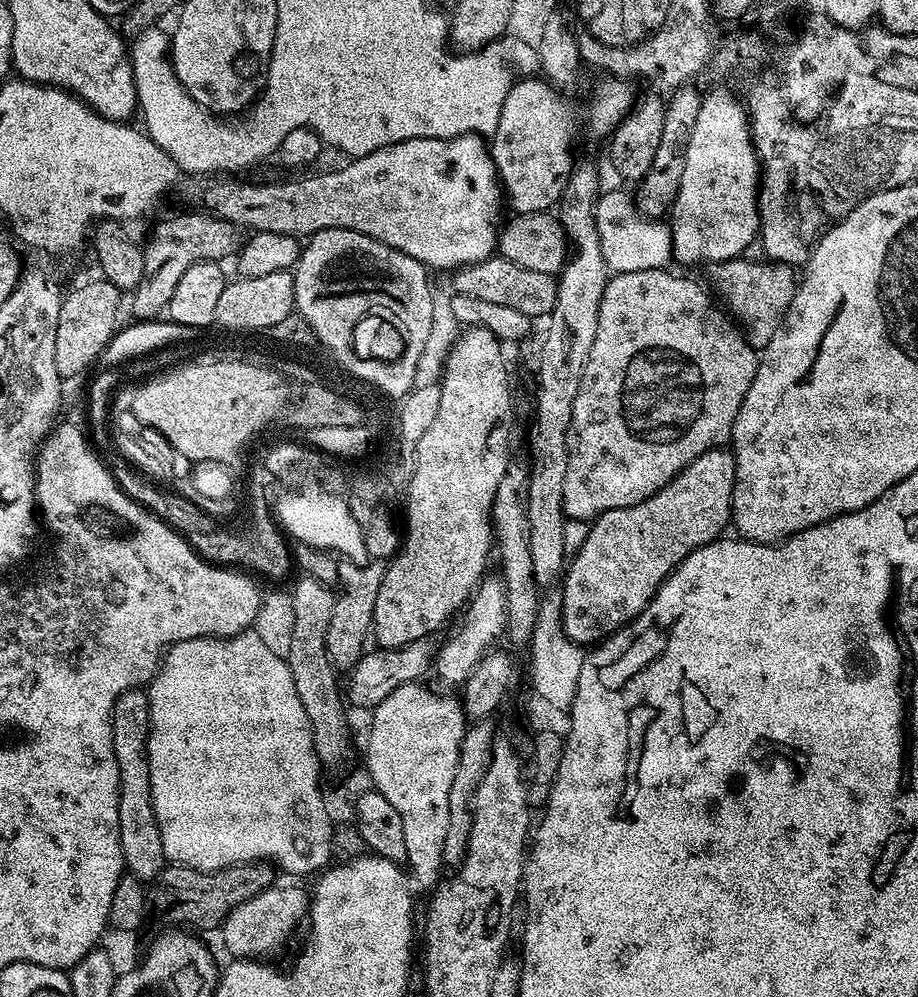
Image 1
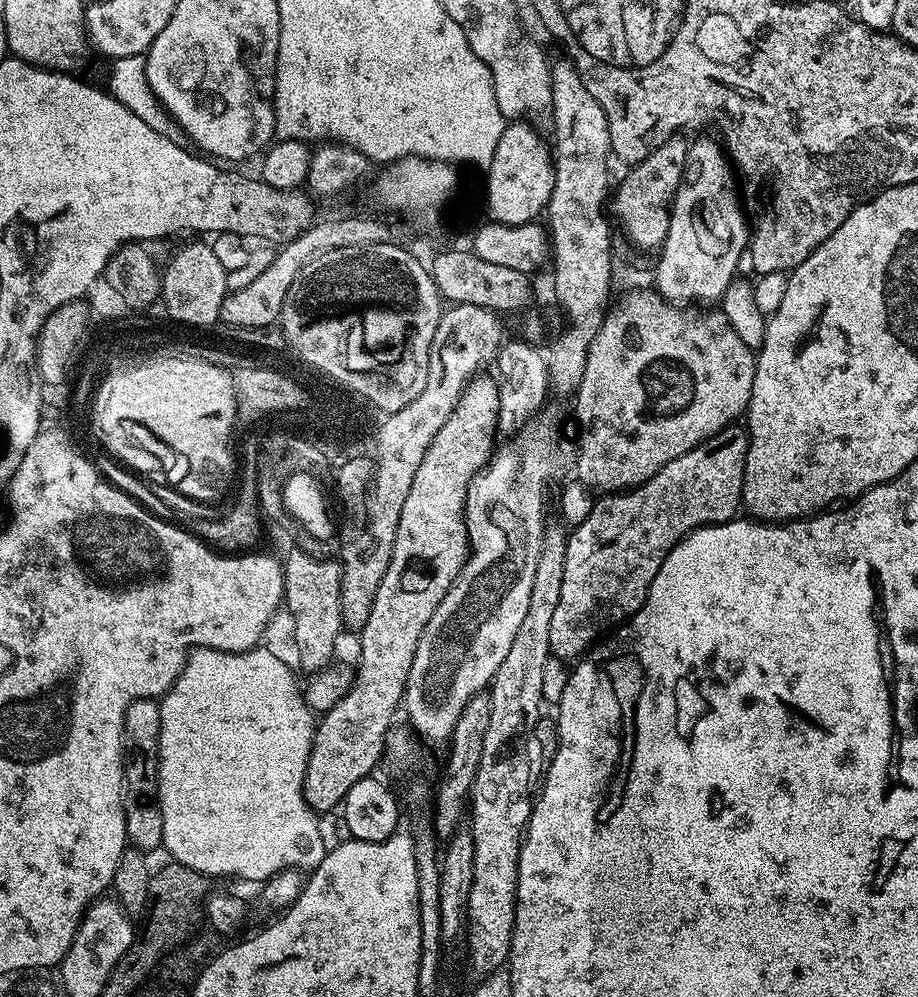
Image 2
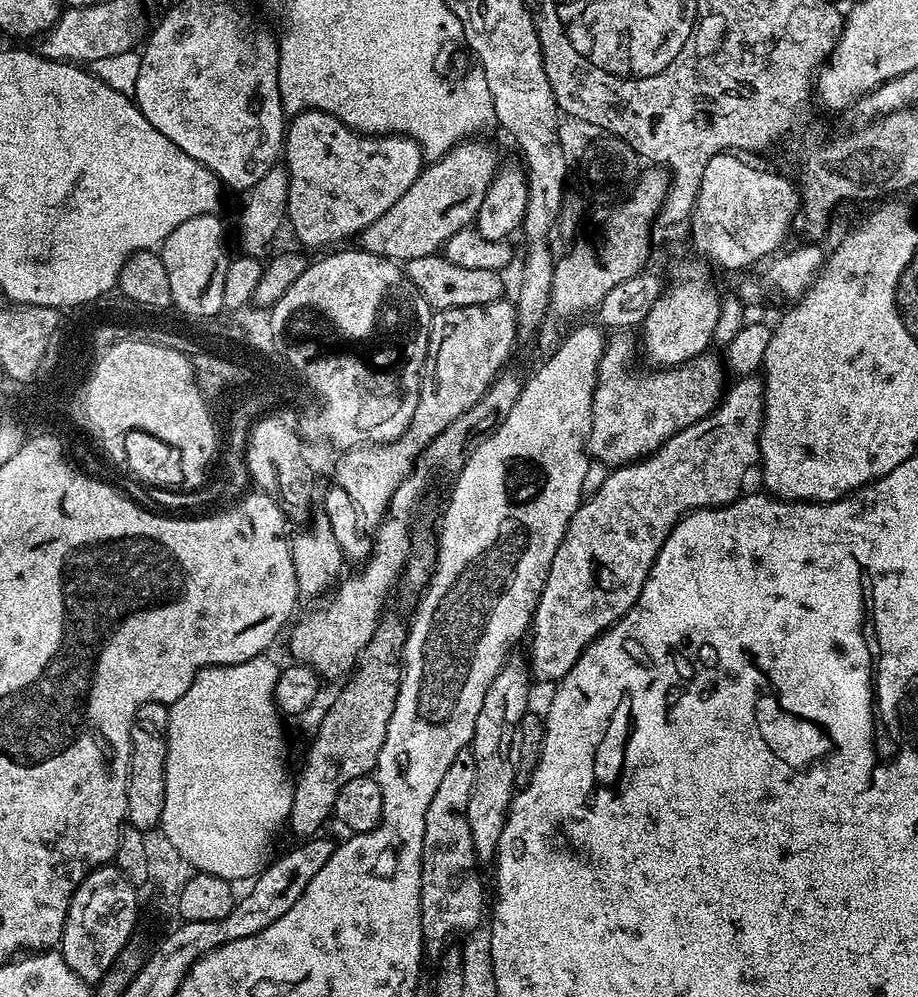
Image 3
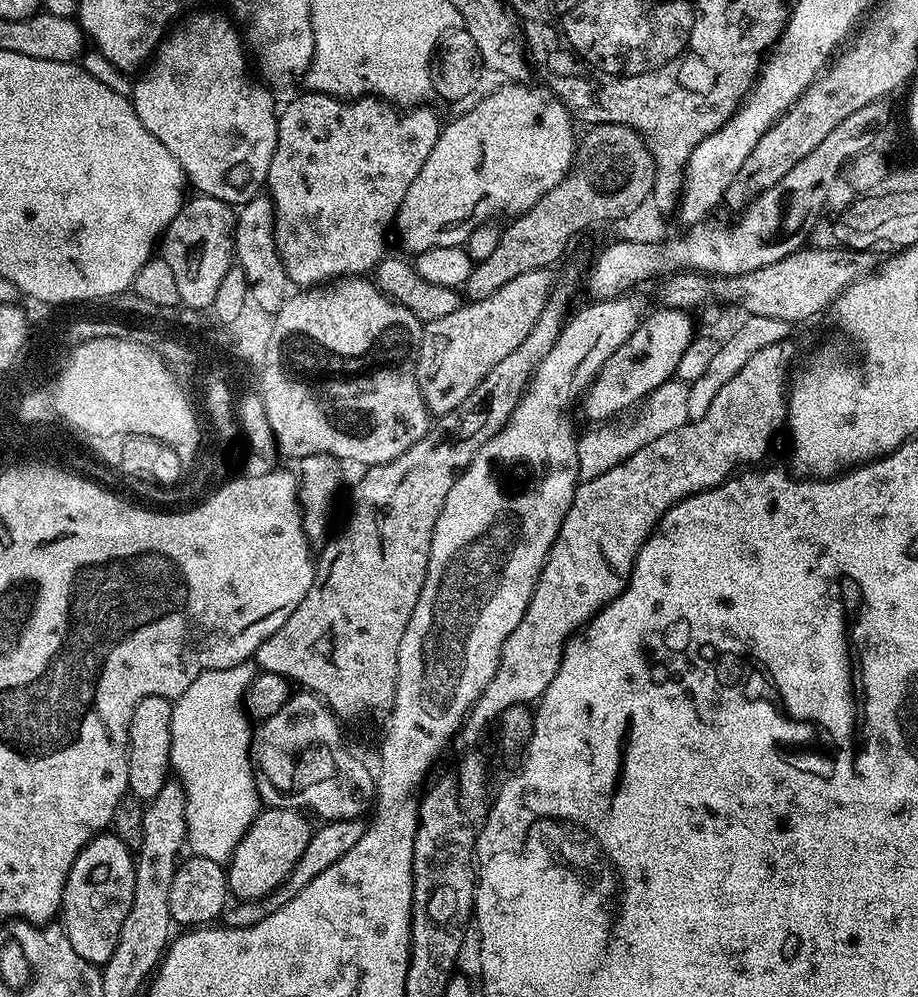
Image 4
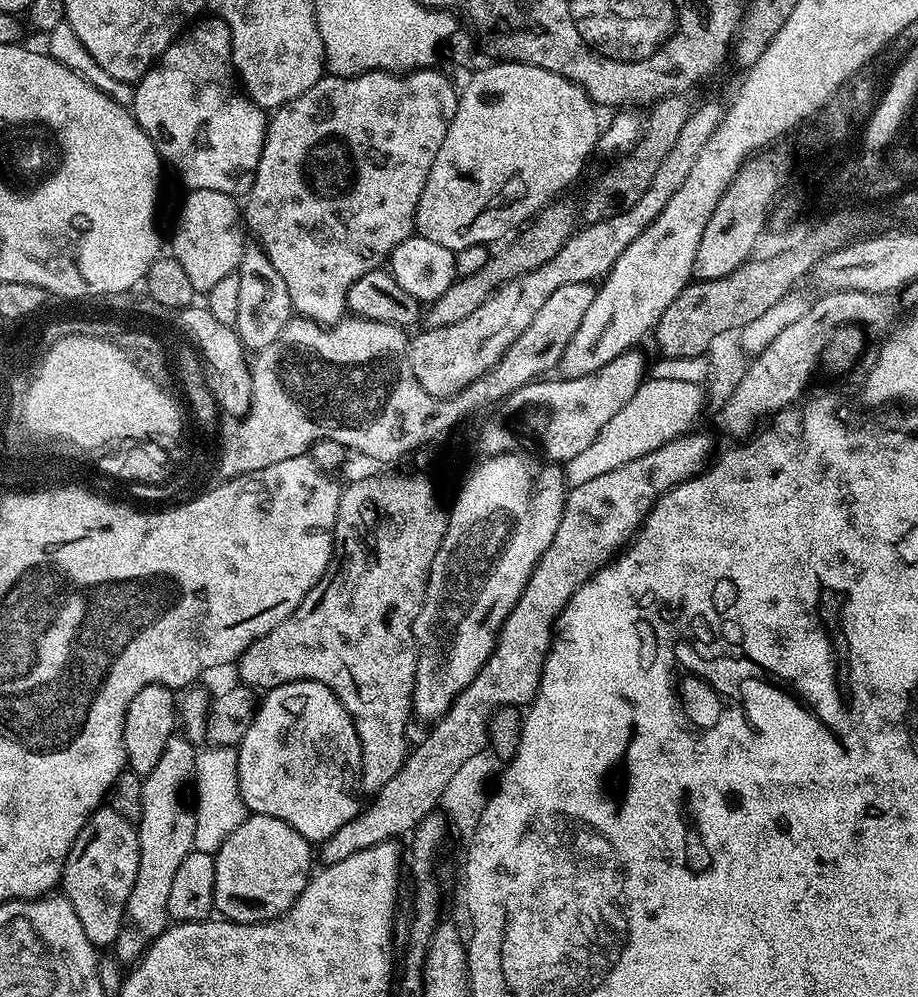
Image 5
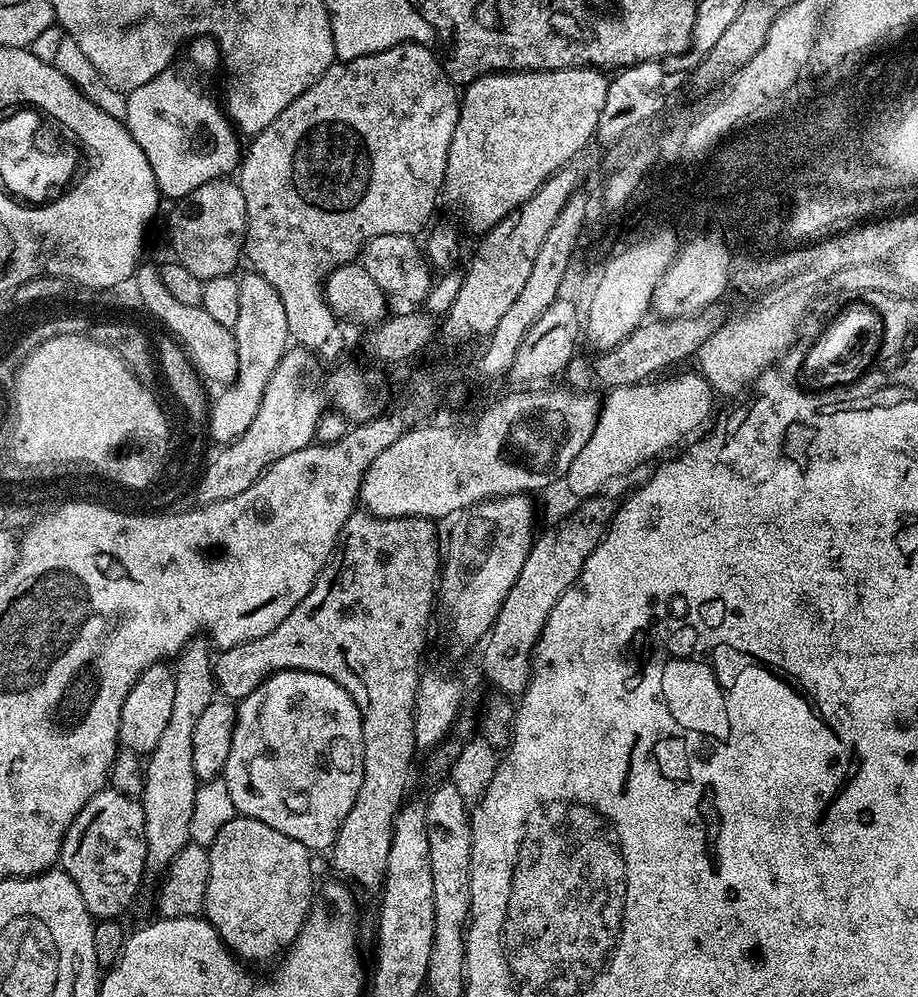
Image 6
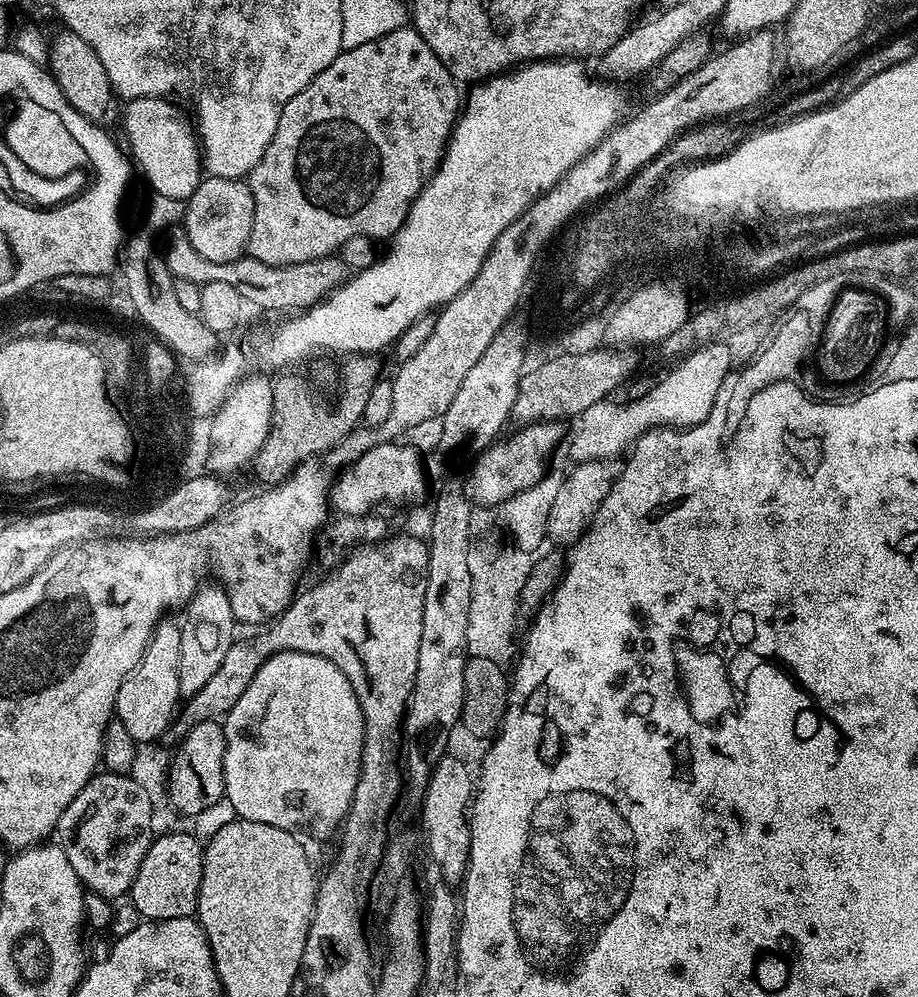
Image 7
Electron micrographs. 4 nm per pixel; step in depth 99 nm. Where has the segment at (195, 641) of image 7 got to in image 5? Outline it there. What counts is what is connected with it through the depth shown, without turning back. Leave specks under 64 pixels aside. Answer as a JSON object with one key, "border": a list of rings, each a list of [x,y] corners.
{"border":[[[173,734],[162,750],[162,758],[154,765],[154,770],[143,777],[142,814],[138,821],[140,833],[140,853],[138,854],[138,878],[130,898],[124,903],[122,926],[114,945],[114,955],[125,966],[135,965],[144,952],[170,926],[168,903],[170,889],[178,875],[178,866],[195,849],[194,826],[196,809],[190,799],[190,789],[196,778],[196,752],[187,735]]]}

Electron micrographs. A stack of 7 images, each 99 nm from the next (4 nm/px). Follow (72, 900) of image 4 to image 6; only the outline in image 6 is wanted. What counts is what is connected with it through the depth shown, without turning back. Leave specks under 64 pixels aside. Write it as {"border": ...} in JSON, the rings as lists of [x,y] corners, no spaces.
{"border":[[[111,786],[100,789],[74,818],[62,842],[59,867],[78,886],[86,910],[96,920],[115,920],[132,904],[140,879],[145,879],[146,818],[143,803],[135,796],[127,796]]]}

